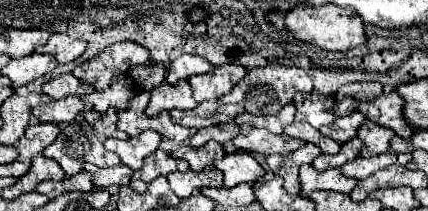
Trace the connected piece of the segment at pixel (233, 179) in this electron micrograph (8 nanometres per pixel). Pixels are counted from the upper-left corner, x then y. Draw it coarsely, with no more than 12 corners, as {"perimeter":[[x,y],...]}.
{"perimeter":[[235,151],[215,161],[223,187],[257,183],[265,169],[251,153]]}

